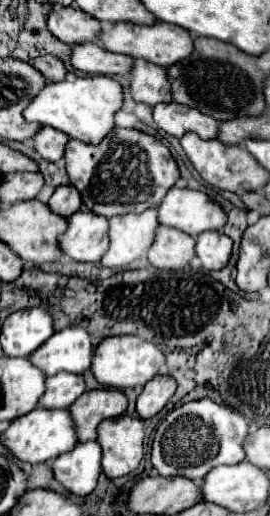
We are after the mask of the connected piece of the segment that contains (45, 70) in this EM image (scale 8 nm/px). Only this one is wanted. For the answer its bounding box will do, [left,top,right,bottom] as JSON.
[35,55,67,83]

